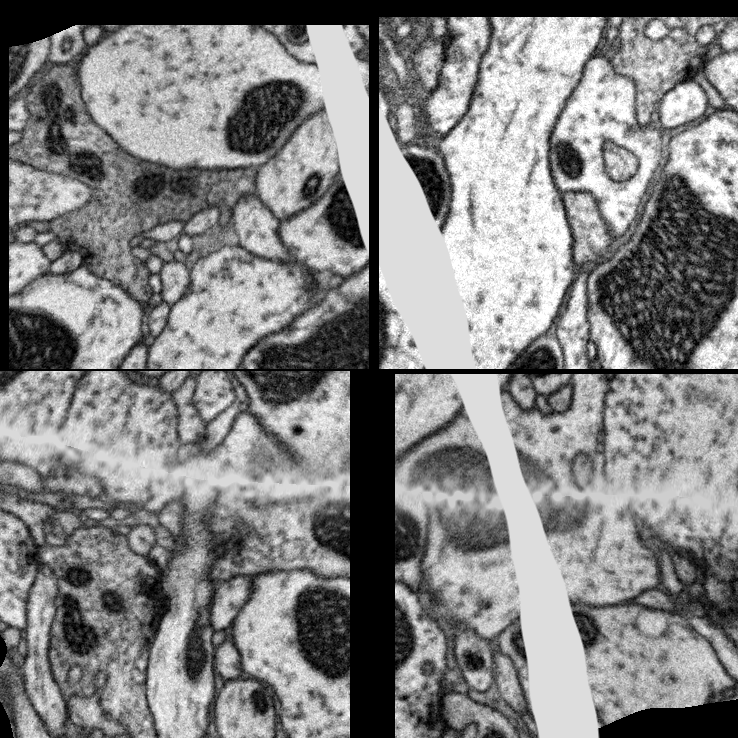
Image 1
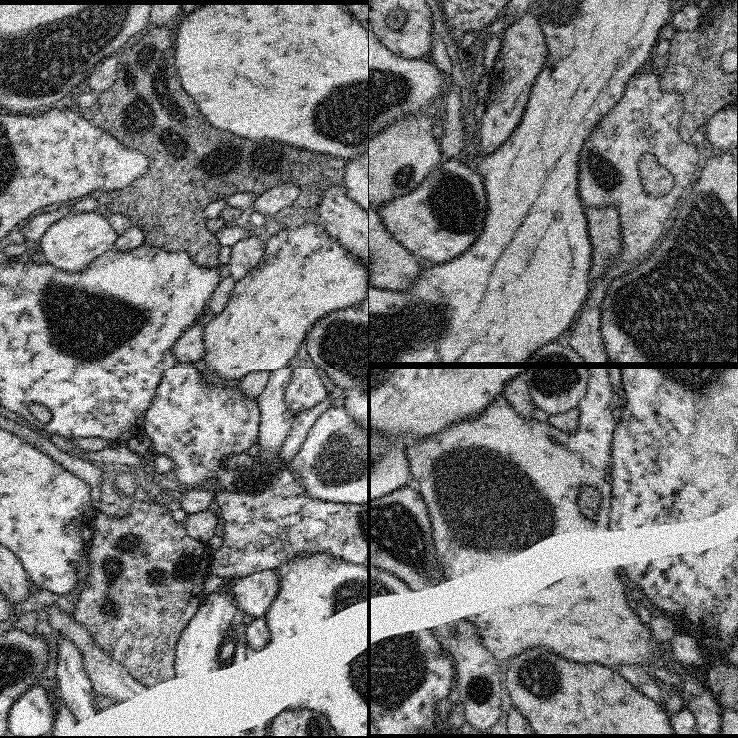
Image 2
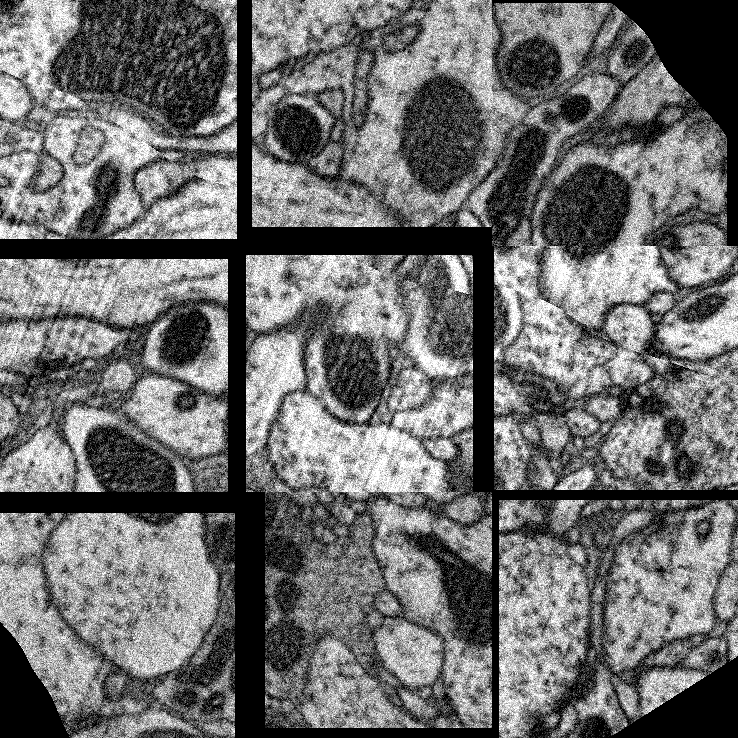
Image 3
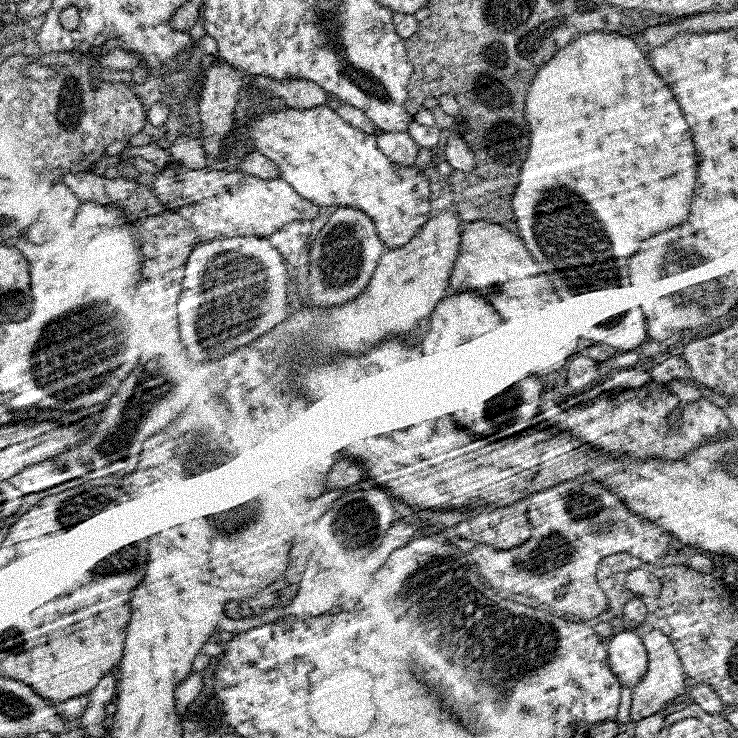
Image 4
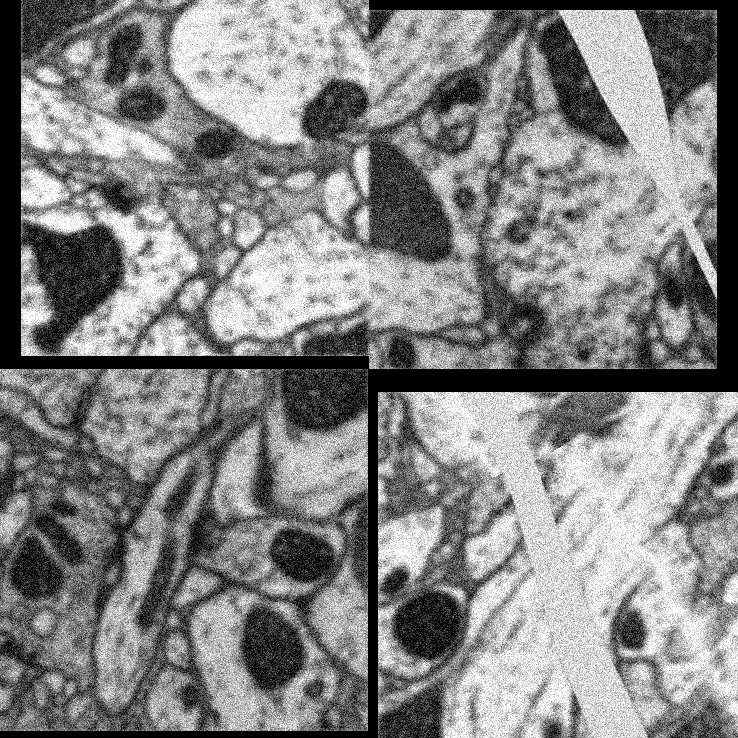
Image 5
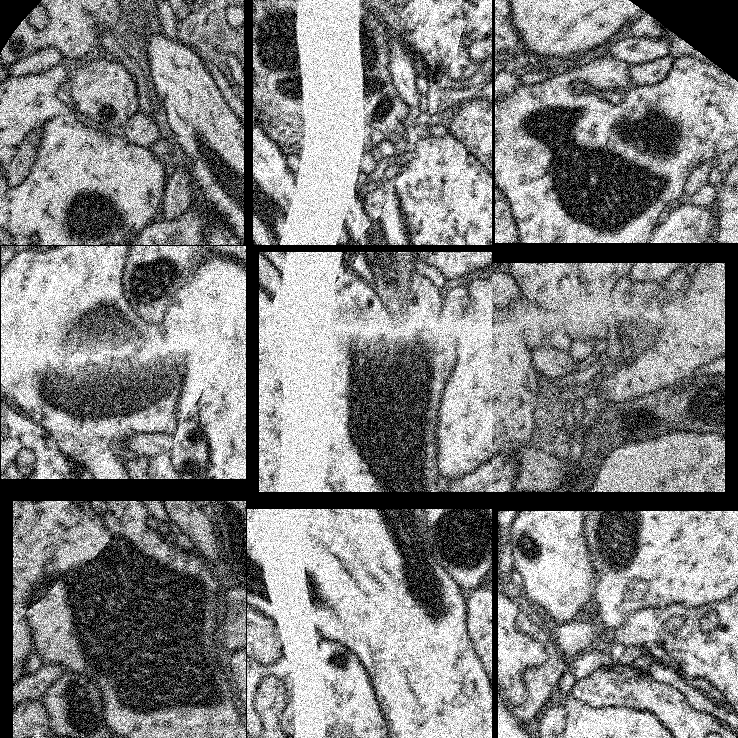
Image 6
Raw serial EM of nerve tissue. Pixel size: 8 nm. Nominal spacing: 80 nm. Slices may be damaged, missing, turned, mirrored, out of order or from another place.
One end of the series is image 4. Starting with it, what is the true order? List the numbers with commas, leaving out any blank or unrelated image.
4, 3, 2, 1, 5, 6

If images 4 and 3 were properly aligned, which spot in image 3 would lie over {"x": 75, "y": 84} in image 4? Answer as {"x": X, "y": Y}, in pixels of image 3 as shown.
{"x": 676, "y": 464}

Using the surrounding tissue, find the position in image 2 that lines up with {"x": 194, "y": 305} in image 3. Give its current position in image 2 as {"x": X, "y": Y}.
{"x": 488, "y": 231}

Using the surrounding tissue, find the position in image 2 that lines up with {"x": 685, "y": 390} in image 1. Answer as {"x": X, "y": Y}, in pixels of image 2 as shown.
{"x": 694, "y": 437}

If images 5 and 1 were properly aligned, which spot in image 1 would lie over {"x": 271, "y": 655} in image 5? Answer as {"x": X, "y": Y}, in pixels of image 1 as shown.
{"x": 333, "y": 638}

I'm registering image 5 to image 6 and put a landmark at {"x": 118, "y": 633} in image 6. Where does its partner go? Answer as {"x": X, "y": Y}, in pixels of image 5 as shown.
{"x": 685, "y": 42}

